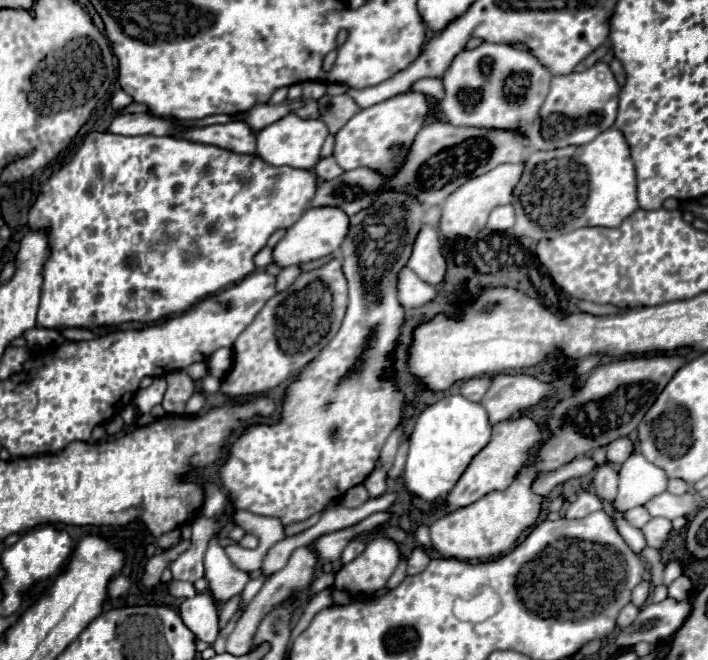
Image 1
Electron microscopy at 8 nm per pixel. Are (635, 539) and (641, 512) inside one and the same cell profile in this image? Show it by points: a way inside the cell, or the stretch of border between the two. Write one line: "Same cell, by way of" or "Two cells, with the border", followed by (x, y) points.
Two cells, with the border (625, 513), (625, 517), (629, 520), (630, 524), (633, 524), (636, 528), (642, 529)

